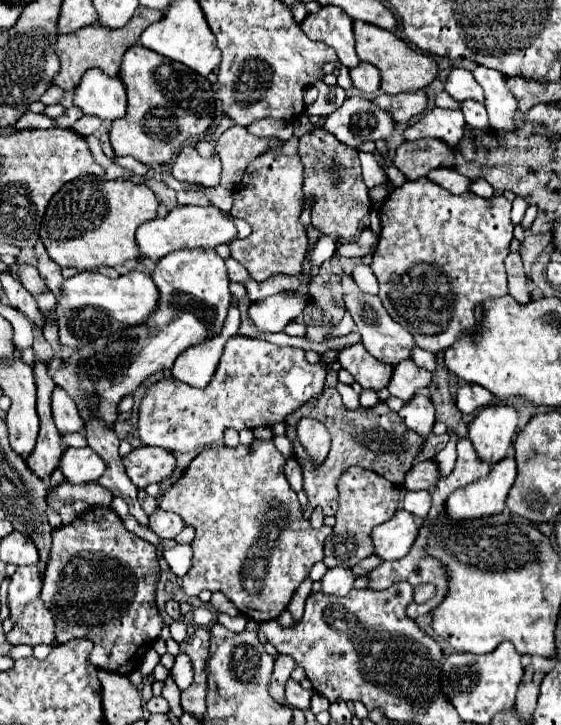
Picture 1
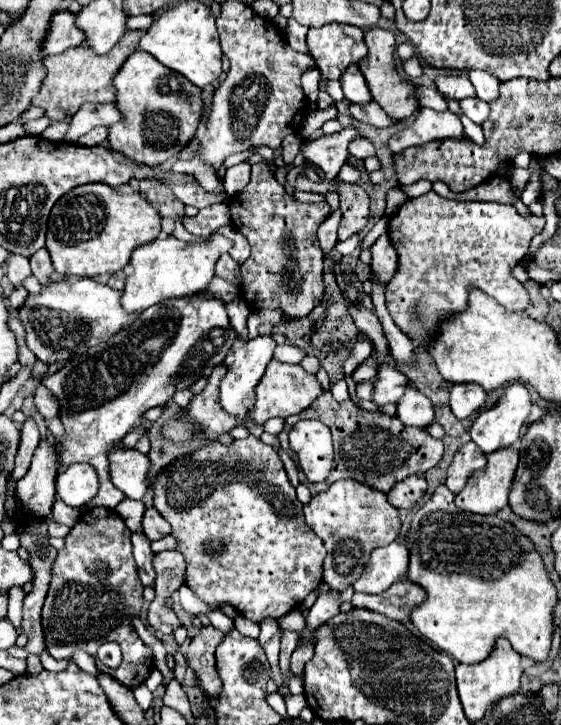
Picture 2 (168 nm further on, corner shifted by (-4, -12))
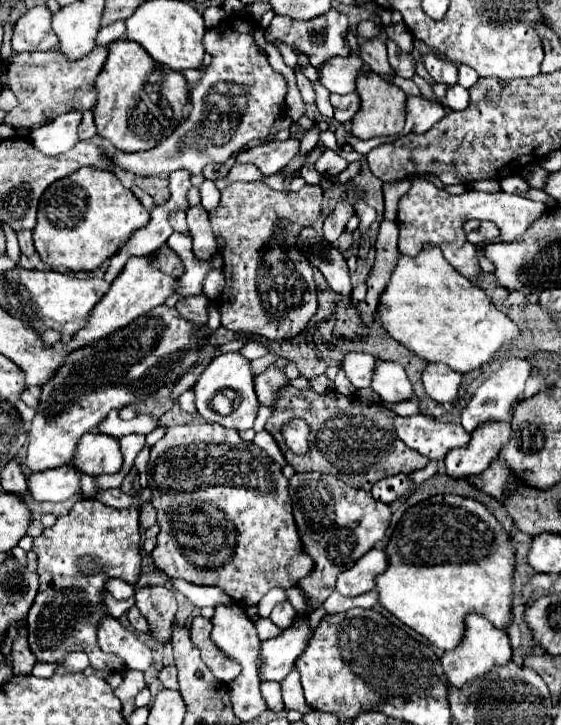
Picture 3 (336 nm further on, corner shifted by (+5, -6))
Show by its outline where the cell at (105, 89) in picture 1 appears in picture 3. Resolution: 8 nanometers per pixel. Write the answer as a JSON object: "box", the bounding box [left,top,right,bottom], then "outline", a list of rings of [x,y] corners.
{"box":[30,112,82,156],"outline":[[[68,112],[58,116],[50,124],[34,128],[30,132],[32,146],[46,156],[58,156],[70,150],[78,142],[76,128],[80,124],[80,118],[82,118],[80,112]]]}

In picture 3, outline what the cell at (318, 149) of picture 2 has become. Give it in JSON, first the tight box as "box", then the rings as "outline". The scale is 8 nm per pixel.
{"box":[238,138,300,176],"outline":[[[290,138],[284,142],[266,142],[266,144],[256,144],[248,150],[242,150],[238,154],[238,162],[250,162],[254,164],[264,176],[272,176],[278,170],[282,170],[300,150],[300,142]]]}

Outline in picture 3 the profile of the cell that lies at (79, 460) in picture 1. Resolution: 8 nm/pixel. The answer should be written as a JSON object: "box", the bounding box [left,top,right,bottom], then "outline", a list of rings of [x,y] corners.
{"box":[28,466,80,502],"outline":[[[58,466],[28,476],[28,492],[38,502],[62,502],[80,494],[80,472],[74,466]]]}

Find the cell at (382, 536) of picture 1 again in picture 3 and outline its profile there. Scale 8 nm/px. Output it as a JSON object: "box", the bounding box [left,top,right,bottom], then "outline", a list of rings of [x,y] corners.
{"box":[336,548,388,596],"outline":[[[372,548],[368,554],[364,554],[352,568],[344,570],[338,576],[336,590],[342,596],[360,596],[376,588],[374,578],[376,574],[382,574],[388,566],[388,558],[384,550]]]}

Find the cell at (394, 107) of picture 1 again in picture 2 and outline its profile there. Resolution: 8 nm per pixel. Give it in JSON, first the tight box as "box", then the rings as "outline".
{"box":[351,102,397,128],"outline":[[[369,102],[369,104],[351,104],[351,114],[355,120],[359,122],[365,122],[365,124],[371,124],[375,128],[389,128],[393,124],[397,124],[397,120],[389,118],[381,106],[377,102]]]}

